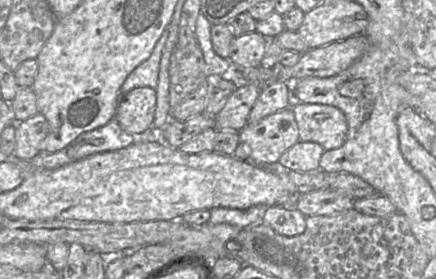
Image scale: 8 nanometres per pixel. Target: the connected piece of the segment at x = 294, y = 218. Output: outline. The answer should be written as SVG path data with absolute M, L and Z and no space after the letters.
M275 205L266 209L263 223L280 235L293 237L304 232L306 217L296 209Z

